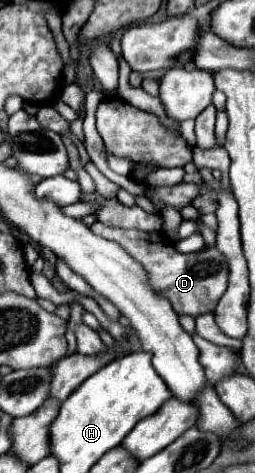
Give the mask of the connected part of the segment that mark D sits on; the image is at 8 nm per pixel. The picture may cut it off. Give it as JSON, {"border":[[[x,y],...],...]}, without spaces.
{"border":[[[102,223],[90,225],[92,233],[98,233],[104,239],[118,243],[126,253],[130,253],[146,271],[148,285],[160,295],[166,297],[178,315],[192,315],[198,317],[202,313],[214,311],[220,297],[228,287],[228,265],[222,259],[222,253],[216,249],[202,249],[198,253],[178,253],[170,241],[158,237],[158,231],[142,233],[136,229],[114,229]]]}

